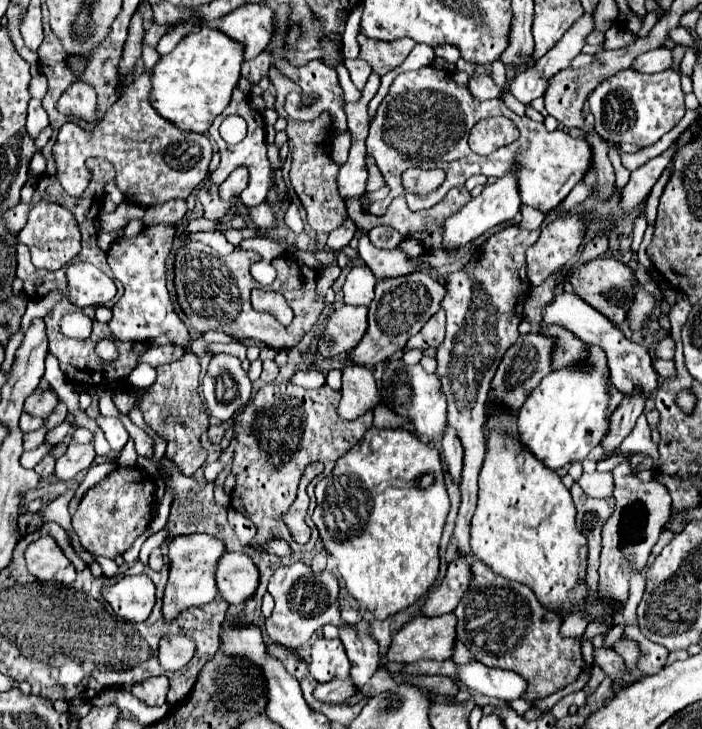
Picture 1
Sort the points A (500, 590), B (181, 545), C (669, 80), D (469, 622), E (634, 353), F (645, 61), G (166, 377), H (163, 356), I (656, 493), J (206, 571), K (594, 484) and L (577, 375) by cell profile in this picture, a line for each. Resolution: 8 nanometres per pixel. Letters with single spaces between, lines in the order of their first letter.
A D
B J
C
E
F
G
H
I
K
L

